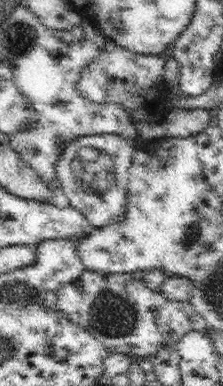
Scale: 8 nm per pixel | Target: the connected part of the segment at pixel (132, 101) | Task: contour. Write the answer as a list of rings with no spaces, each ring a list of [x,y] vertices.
[[[107,40],[100,47],[100,53],[94,57],[94,61],[90,61],[90,65],[86,65],[82,69],[80,81],[78,81],[78,92],[97,104],[104,102],[122,104],[122,108],[126,108],[126,111],[130,112],[132,120],[135,122],[154,121],[154,117],[158,113],[148,113],[146,109],[140,109],[140,107],[150,103],[150,99],[146,97],[148,93],[156,95],[156,93],[152,93],[152,91],[156,91],[156,85],[158,85],[158,93],[164,91],[165,61],[158,54],[138,55]]]

